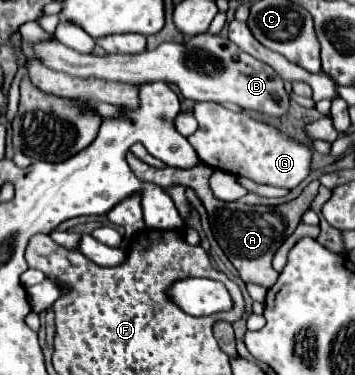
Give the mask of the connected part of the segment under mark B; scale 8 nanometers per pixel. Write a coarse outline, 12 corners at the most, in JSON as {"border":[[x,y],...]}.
{"border":[[198,34],[132,56],[32,44],[76,78],[176,84],[194,102],[284,116],[270,66],[224,36]]}

